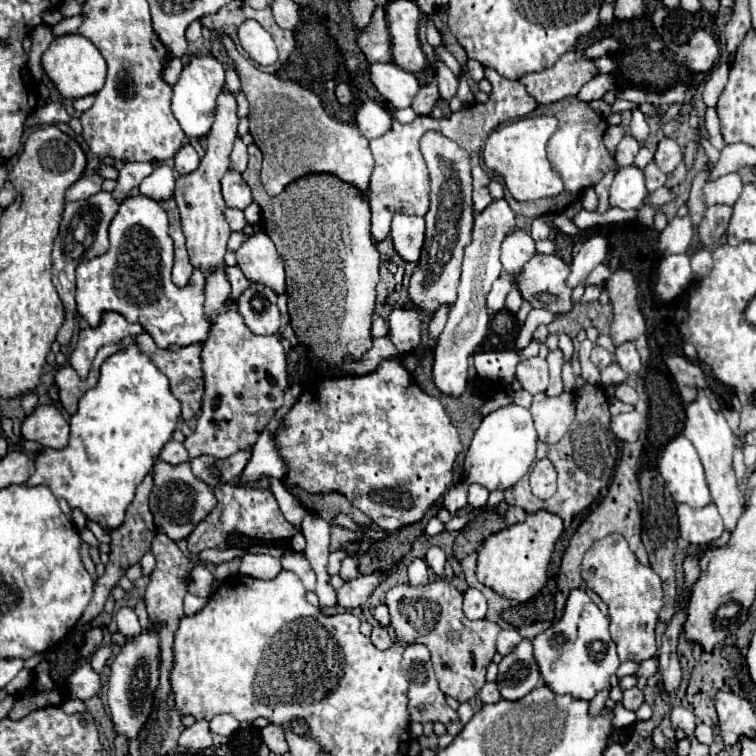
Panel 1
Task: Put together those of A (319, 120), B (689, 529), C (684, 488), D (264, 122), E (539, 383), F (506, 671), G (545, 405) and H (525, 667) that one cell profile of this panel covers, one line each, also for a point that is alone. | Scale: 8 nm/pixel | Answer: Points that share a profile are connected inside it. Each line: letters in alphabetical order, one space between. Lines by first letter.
A D
B
C
E
F H
G

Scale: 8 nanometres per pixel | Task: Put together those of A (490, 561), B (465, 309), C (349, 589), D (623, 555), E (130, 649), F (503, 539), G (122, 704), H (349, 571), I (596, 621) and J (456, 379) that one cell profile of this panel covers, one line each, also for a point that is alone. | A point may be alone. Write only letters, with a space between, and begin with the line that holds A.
A F
B J
C
D
E G
H
I

